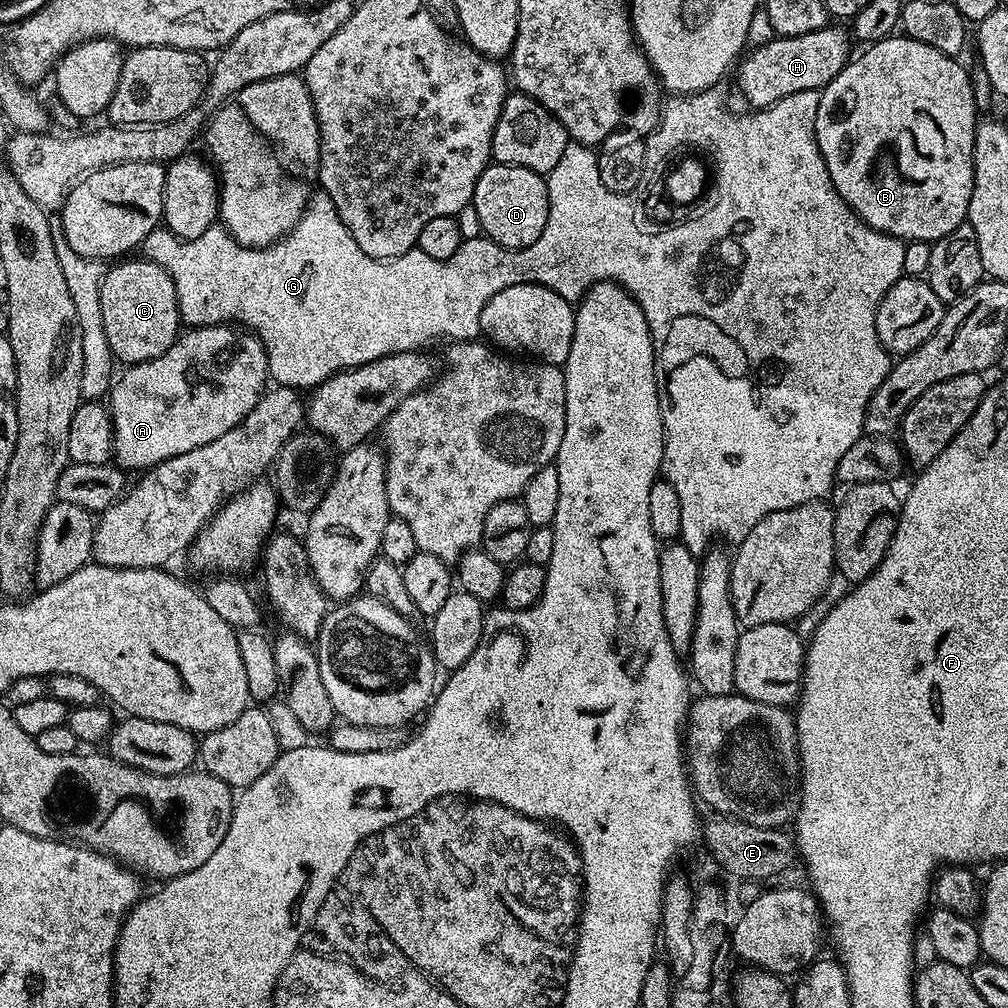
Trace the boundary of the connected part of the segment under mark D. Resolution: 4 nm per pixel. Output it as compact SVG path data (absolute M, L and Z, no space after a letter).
M489 163L474 186L472 207L478 212L482 233L500 248L529 248L542 230L548 217L548 182L541 173L522 166Z

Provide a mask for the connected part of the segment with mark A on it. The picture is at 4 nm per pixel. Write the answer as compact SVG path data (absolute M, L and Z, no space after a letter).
M227 324L185 331L166 354L125 367L123 371L124 377L110 388L110 411L114 460L124 470L147 470L178 454L198 450L198 446L206 446L206 442L214 442L214 438L222 438L222 434L237 428L246 414L254 410L266 391L264 383L270 380L266 350L255 332Z

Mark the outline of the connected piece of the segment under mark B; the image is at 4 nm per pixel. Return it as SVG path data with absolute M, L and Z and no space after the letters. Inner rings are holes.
M903 34L885 36L882 40L869 43L860 57L849 59L846 67L835 76L820 92L818 114L814 118L814 134L818 146L822 150L822 158L826 162L826 170L834 182L834 190L852 208L852 211L869 224L874 230L896 236L899 240L935 242L950 234L959 224L968 218L968 207L974 190L974 146L976 145L976 92L972 89L972 80L968 72L959 63L959 59L934 50L934 46L926 46L926 42L918 42ZM844 104L852 104L848 117L844 120ZM844 143L852 144L844 156Z

